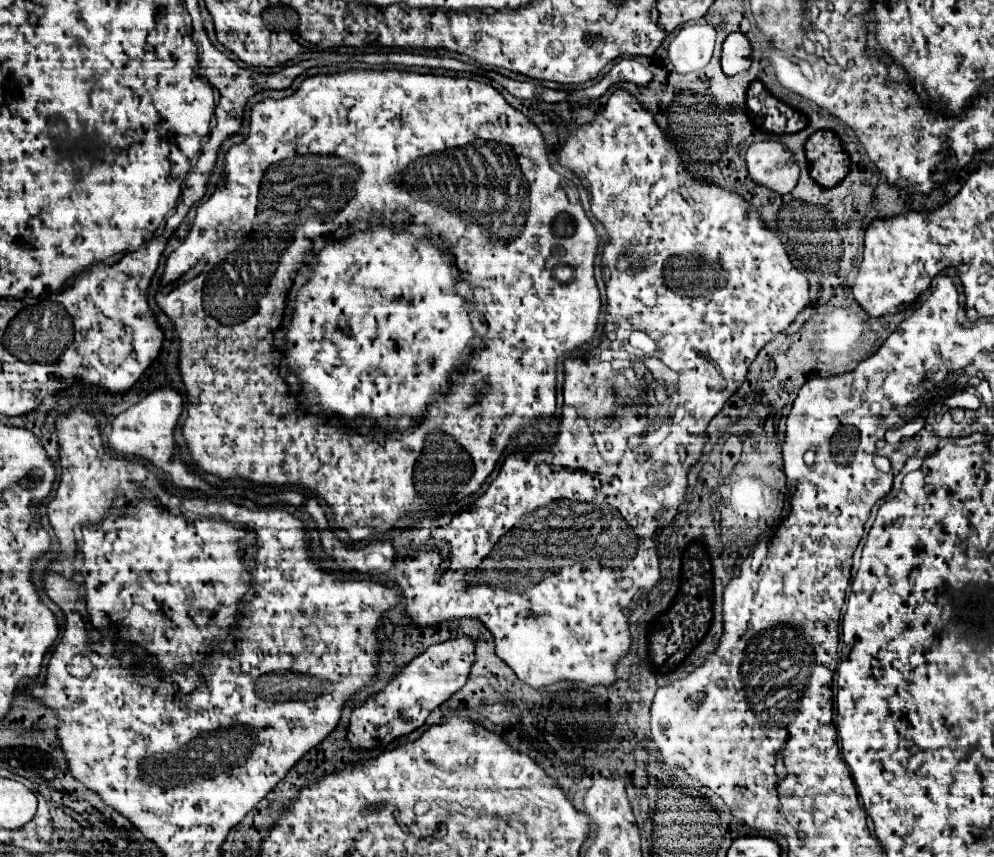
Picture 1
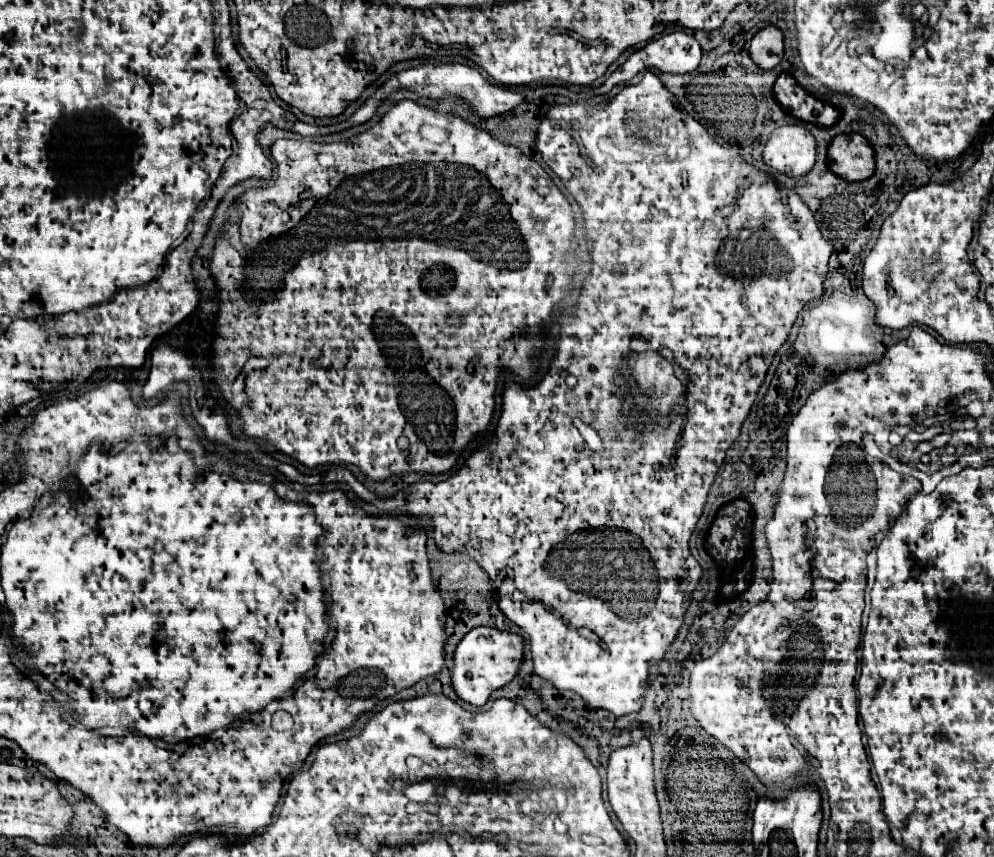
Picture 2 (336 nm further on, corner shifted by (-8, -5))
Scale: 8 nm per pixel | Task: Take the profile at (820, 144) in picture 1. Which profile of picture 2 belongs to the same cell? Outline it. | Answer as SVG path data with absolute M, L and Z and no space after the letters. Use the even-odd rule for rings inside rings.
M838 135L828 147L830 169L846 181L864 181L874 175L874 149L862 135Z

